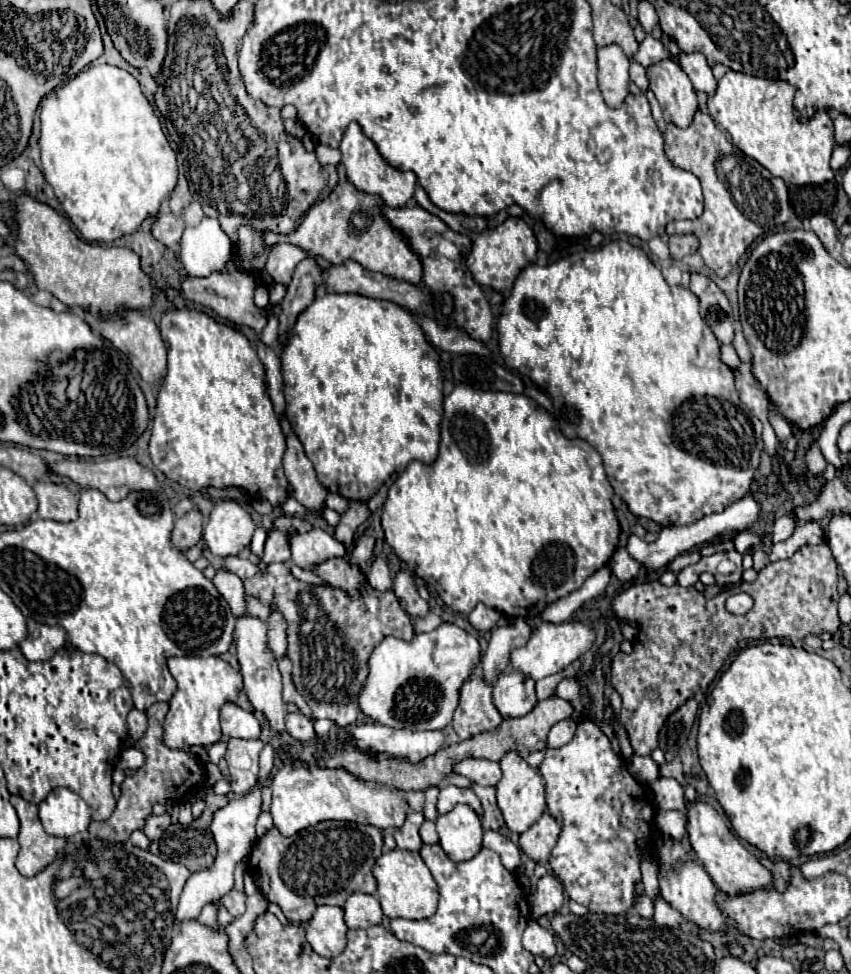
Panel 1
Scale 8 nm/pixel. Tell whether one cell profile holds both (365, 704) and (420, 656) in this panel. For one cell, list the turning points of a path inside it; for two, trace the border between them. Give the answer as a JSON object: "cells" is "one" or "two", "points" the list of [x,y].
{"cells":"one","points":[[389,689],[404,668],[409,657]]}

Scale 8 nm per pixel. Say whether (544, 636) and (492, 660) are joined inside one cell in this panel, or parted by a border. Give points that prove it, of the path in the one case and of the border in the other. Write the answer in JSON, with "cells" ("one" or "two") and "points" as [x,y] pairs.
{"cells":"two","points":[[511,670],[511,653],[516,648],[525,646],[533,631],[535,631],[535,628],[529,626],[526,619]]}

